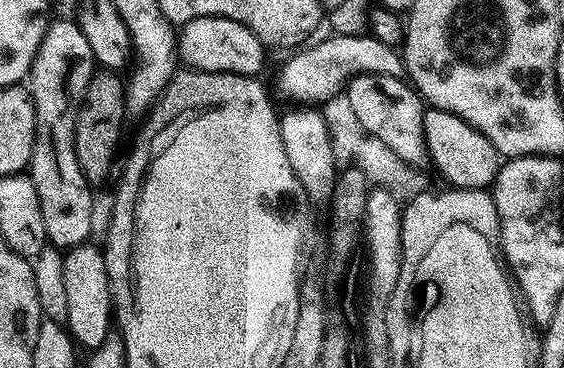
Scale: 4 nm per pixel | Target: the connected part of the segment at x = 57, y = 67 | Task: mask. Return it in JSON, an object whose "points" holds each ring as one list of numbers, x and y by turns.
{"points":[[70,17,55,18,44,33,44,41,40,41,40,49,30,66,28,90,34,99,34,152,30,158,28,174,36,185,36,193,40,200,40,213,44,213,44,229,49,246,59,249,81,247,91,238,90,226,94,223,94,199,92,188,87,183,84,173,80,173,80,165,76,161,74,148,74,126,80,105,84,101,84,93,92,81,96,70,92,45,88,45,88,37,79,29,77,22]]}

